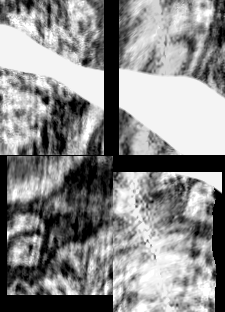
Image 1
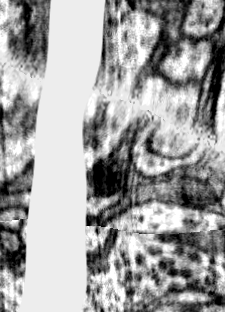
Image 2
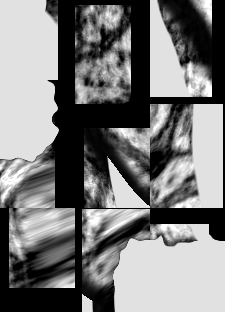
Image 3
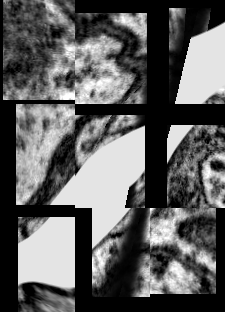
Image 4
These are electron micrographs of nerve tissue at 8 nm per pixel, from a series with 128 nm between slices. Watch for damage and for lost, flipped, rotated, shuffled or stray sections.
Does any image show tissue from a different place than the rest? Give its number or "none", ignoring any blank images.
none

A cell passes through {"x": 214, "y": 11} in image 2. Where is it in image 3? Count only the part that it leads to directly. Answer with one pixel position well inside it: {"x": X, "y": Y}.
{"x": 108, "y": 265}

